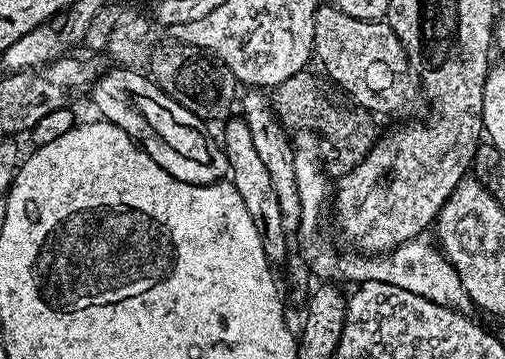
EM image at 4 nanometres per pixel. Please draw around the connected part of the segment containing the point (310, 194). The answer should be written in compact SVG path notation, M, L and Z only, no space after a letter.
M299 132L297 135L293 137L294 142L294 165L296 166L296 182L298 183L298 193L300 194L300 218L302 219L302 223L300 225L300 236L303 236L304 239L306 239L307 248L304 249L304 255L309 263L310 271L313 273L315 277L319 281L322 282L343 282L342 280L351 280L351 285L357 286L359 284L363 284L364 282L388 282L388 286L400 286L400 290L408 290L412 294L420 294L420 298L428 298L432 302L436 302L440 306L444 306L445 308L452 308L455 310L466 310L471 307L470 302L470 296L466 291L464 290L464 286L460 282L460 274L456 274L456 270L453 266L450 265L449 260L446 259L445 255L433 243L432 245L429 244L428 241L426 241L426 238L419 238L417 240L409 240L408 242L404 242L402 245L400 245L399 248L392 249L391 252L383 252L381 254L350 254L354 256L341 256L340 253L337 252L334 248L329 248L328 245L325 244L324 241L322 241L322 232L320 229L318 229L318 223L322 220L322 215L327 215L328 212L328 201L331 199L332 196L332 184L330 181L330 184L328 181L326 181L326 172L324 169L322 169L322 148L324 152L324 144L319 137L315 136L312 132Z

